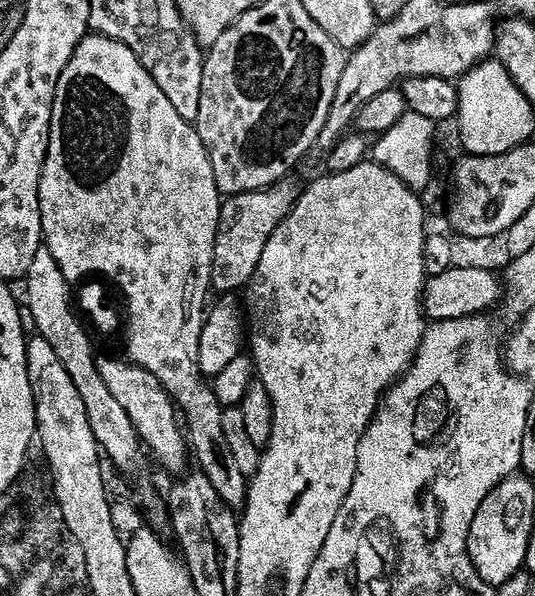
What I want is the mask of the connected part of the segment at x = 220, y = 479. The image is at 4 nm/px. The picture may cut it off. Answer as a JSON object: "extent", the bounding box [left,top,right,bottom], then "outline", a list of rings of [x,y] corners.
{"extent":[40,33,249,511],"outline":[[[89,33],[78,44],[70,64],[62,72],[58,80],[56,89],[56,99],[52,109],[52,123],[50,124],[50,136],[48,137],[48,155],[44,157],[44,171],[40,177],[40,220],[44,229],[43,245],[54,256],[58,262],[58,268],[62,270],[62,276],[70,284],[79,283],[87,279],[91,270],[104,270],[104,274],[112,274],[124,290],[128,290],[128,302],[132,302],[132,354],[136,354],[136,365],[142,367],[150,376],[154,376],[164,386],[165,392],[172,397],[176,403],[183,421],[186,423],[186,437],[190,447],[191,457],[195,465],[214,484],[214,492],[222,496],[222,500],[233,510],[243,511],[244,501],[248,499],[249,479],[242,476],[238,469],[234,457],[230,454],[227,447],[225,433],[222,432],[222,414],[225,407],[220,405],[216,399],[216,391],[211,385],[206,383],[205,375],[200,373],[198,366],[198,344],[202,336],[202,328],[206,317],[206,307],[209,305],[210,287],[212,284],[212,265],[214,264],[214,244],[220,231],[220,208],[222,205],[222,195],[218,184],[214,180],[214,168],[208,155],[208,146],[202,144],[202,136],[197,132],[195,125],[182,116],[178,116],[178,111],[174,109],[174,104],[166,100],[166,92],[158,88],[158,84],[146,72],[146,68],[126,48],[124,42],[119,42],[113,38],[107,38],[105,34]]]}

